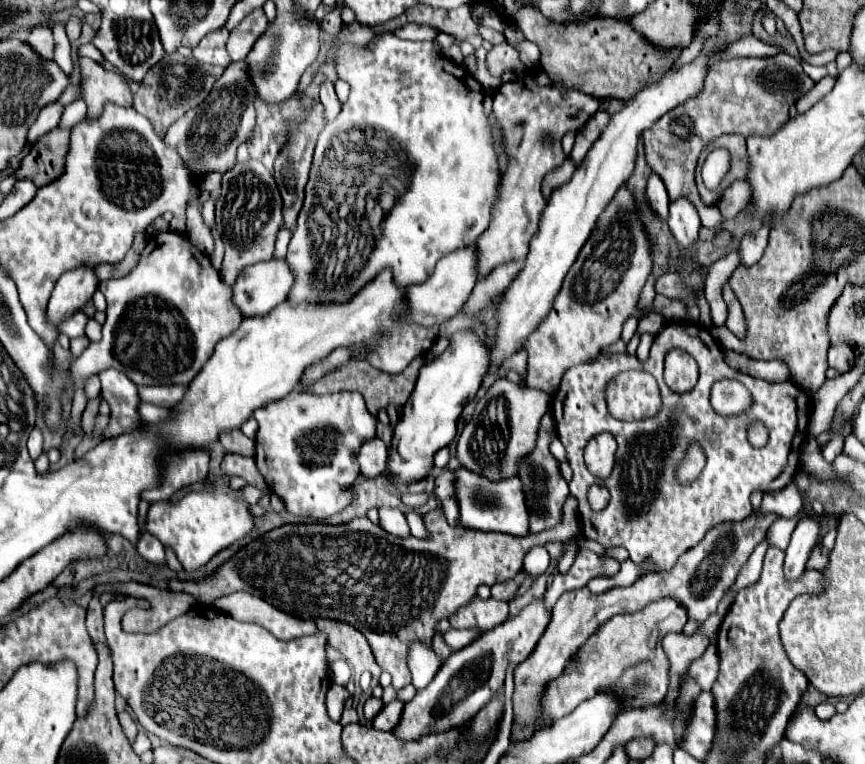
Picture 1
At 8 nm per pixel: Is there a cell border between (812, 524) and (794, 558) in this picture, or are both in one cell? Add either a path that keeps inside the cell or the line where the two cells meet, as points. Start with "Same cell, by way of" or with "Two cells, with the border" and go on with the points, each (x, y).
Same cell, by way of (793, 555)

